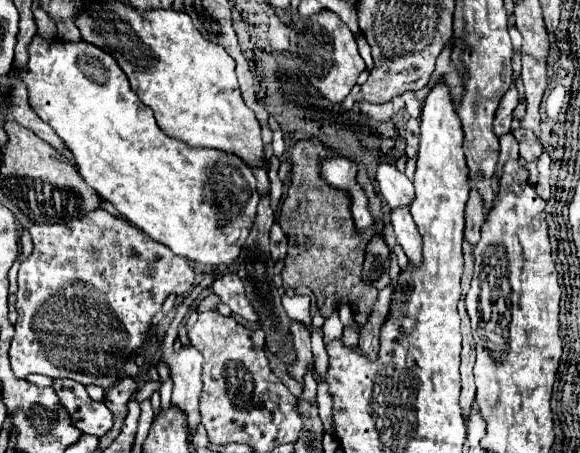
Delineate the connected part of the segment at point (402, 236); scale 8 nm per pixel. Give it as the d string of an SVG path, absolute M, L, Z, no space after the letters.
M394 208L390 212L390 220L392 220L392 226L394 226L394 232L396 232L396 238L398 242L402 244L406 256L410 258L410 262L418 264L420 262L420 244L422 244L422 238L418 234L418 228L408 212L408 208Z

